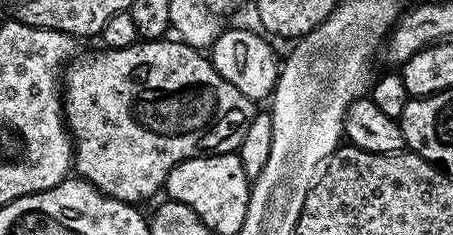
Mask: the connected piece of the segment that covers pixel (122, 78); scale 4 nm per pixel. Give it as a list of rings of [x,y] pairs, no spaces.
[[[139,40],[128,48],[119,50],[99,49],[99,54],[79,53],[74,61],[69,63],[64,70],[64,117],[66,128],[72,135],[74,144],[73,173],[86,182],[92,183],[98,191],[109,198],[115,198],[121,202],[142,204],[145,198],[150,198],[154,193],[165,187],[168,176],[176,164],[180,164],[189,158],[200,158],[204,154],[233,154],[239,149],[244,134],[256,113],[256,102],[244,96],[239,88],[224,80],[217,72],[211,60],[201,49],[190,47],[181,40],[166,42],[167,40],[147,41]]]

